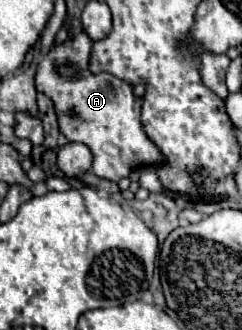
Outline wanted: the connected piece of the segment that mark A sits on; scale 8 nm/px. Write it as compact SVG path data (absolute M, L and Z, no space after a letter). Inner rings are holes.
M80 33L76 37L72 37L68 43L64 41L58 47L52 47L50 53L38 63L38 71L36 71L36 89L46 93L56 107L56 115L58 115L58 125L60 125L60 133L68 139L68 141L76 141L76 143L84 143L90 147L90 151L94 153L94 163L92 163L92 173L110 181L120 181L122 177L128 177L128 173L134 167L144 167L144 165L154 165L162 161L162 155L158 151L158 147L146 137L142 123L140 123L140 105L142 99L136 99L132 93L132 85L110 75L110 73L90 73L88 71L88 57L90 57L90 49L92 49L92 39L86 33ZM60 63L74 63L80 69L80 77L78 79L66 79L62 75L58 75L56 65Z

